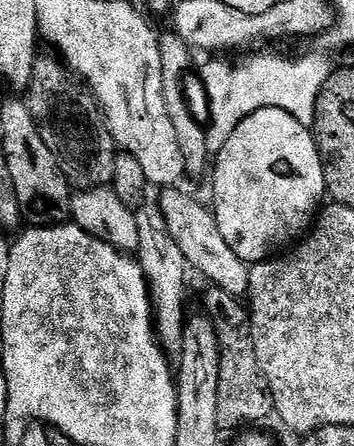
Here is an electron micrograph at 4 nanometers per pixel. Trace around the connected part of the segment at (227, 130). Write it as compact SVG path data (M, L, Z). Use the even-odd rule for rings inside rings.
M308 51L305 55L300 55L297 59L287 59L284 55L252 55L249 59L240 59L237 63L231 63L228 57L212 57L208 64L200 71L200 79L204 82L204 91L208 94L208 99L212 102L212 127L207 128L206 149L209 156L219 155L220 150L230 141L230 133L238 129L246 117L258 113L258 109L282 109L291 111L292 115L303 127L311 128L316 122L316 102L326 85L326 81L331 77L334 64L328 55L323 55L320 51Z

